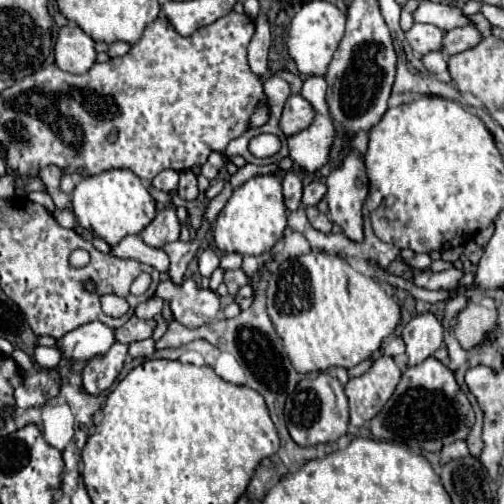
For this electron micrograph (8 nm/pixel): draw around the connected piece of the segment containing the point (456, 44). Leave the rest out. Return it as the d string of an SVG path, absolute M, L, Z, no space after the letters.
M475 26L453 28L443 38L443 52L457 54L457 52L463 52L467 48L477 46L481 40L483 40L483 36L481 36L481 32Z

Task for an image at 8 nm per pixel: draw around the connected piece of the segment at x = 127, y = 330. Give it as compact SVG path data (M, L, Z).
M141 318L129 320L121 328L117 328L117 342L129 346L133 342L147 340L147 338L153 336L155 328L157 328L157 320L155 318L149 318L149 320L141 320Z

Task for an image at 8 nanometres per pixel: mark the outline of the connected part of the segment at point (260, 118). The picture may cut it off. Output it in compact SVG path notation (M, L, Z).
M259 102L257 108L255 108L255 112L253 112L253 116L249 118L249 126L251 126L251 128L259 128L259 126L263 126L267 120L269 120L269 110L267 110L267 106L265 106L263 102Z

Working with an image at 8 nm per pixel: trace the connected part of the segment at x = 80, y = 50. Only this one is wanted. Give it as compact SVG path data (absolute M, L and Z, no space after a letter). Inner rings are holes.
M77 26L59 28L55 42L55 64L71 74L85 74L97 60L95 42Z

